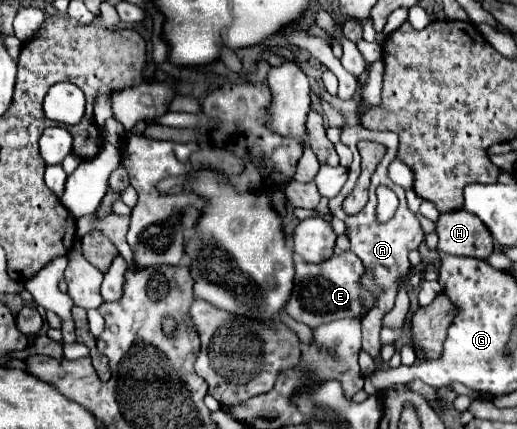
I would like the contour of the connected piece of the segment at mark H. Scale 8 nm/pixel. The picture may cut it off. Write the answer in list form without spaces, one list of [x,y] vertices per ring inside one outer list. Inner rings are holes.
[[[463,209],[445,213],[437,221],[439,249],[449,255],[487,259],[493,253],[493,237],[477,215]]]

